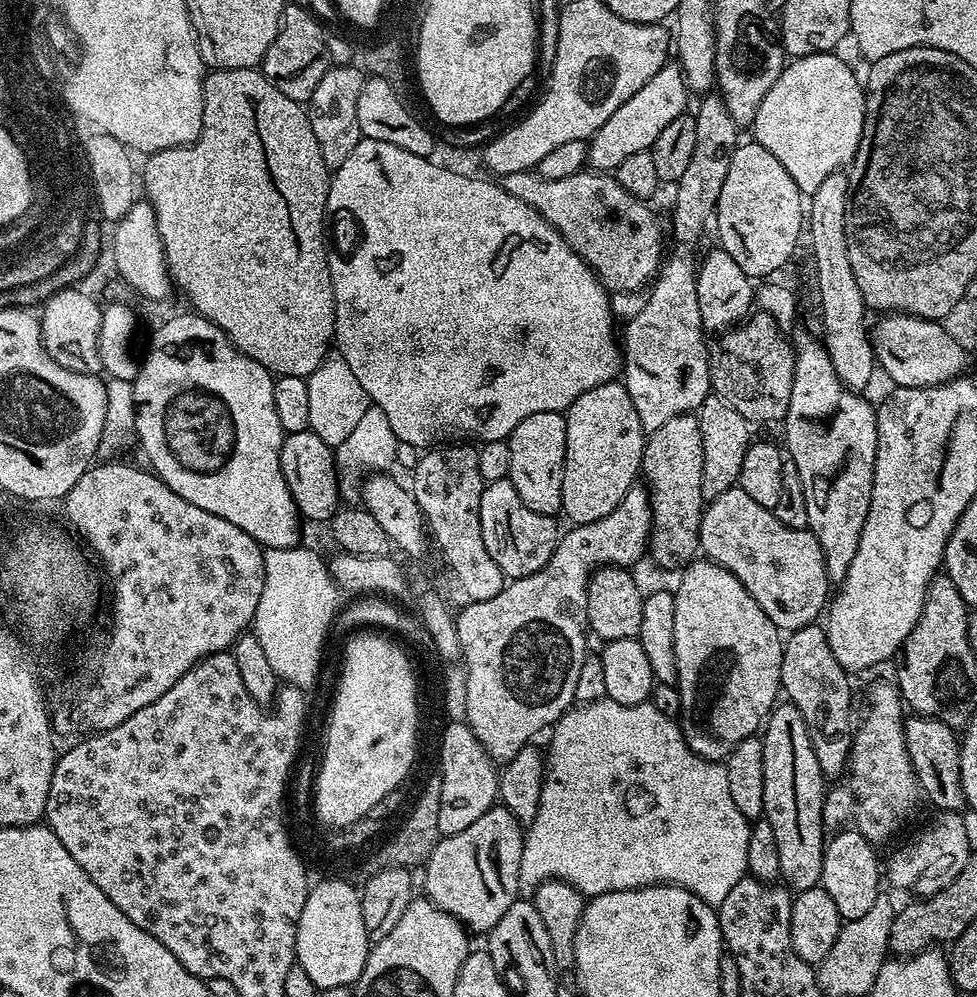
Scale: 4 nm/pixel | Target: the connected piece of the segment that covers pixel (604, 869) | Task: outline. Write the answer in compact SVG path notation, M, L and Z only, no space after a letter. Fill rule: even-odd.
M603 698L601 700L581 703L573 706L556 721L551 729L552 741L546 747L546 775L542 786L542 798L538 806L536 820L527 829L524 837L524 849L521 856L519 891L524 894L535 894L544 880L565 880L574 886L585 898L601 896L614 890L634 890L651 884L677 884L679 888L690 890L702 902L718 906L738 886L738 882L749 871L748 843L752 840L753 825L734 806L734 797L730 794L730 778L726 778L726 767L715 760L703 760L684 741L675 719L666 717L656 710L651 702L638 706L622 706L618 702Z

